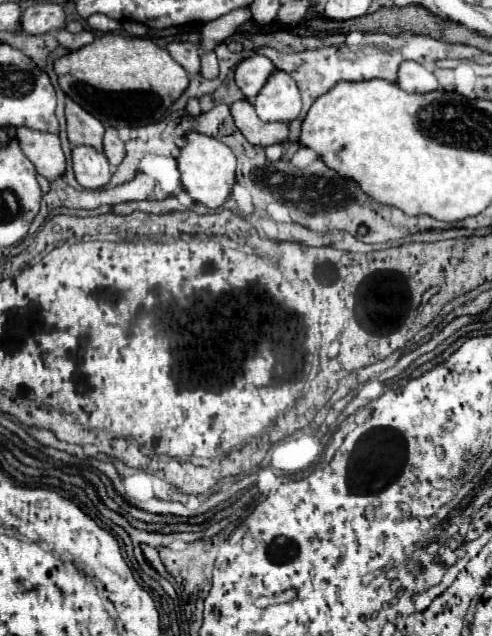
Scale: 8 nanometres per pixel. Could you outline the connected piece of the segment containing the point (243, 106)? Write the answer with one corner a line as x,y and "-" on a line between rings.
248,100
234,102
230,106
230,112
234,116
236,128
254,146
270,146
270,144
278,144
278,142
286,142
288,140
288,124
262,122
256,116
254,106

